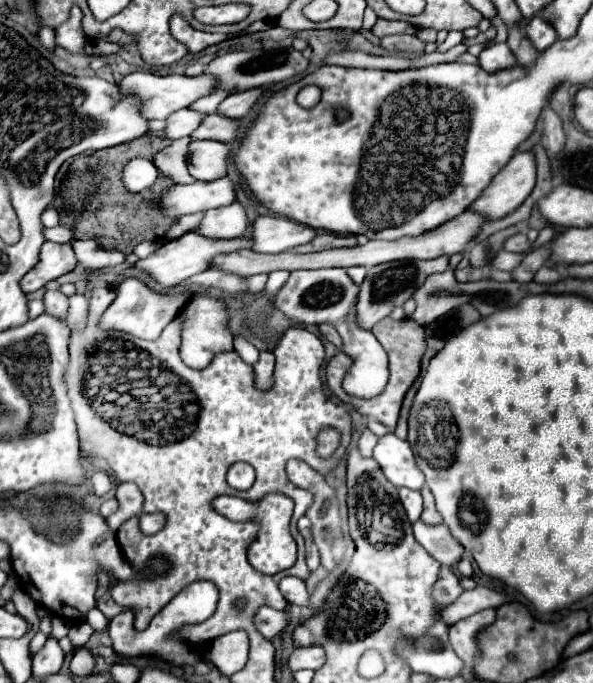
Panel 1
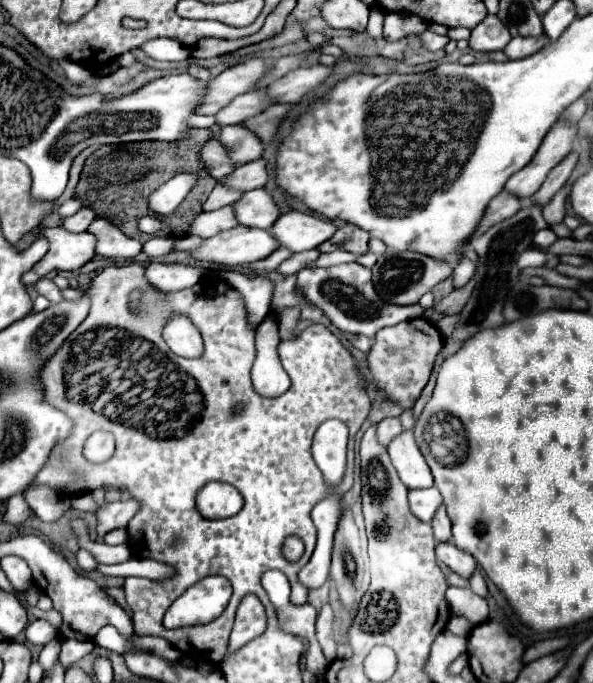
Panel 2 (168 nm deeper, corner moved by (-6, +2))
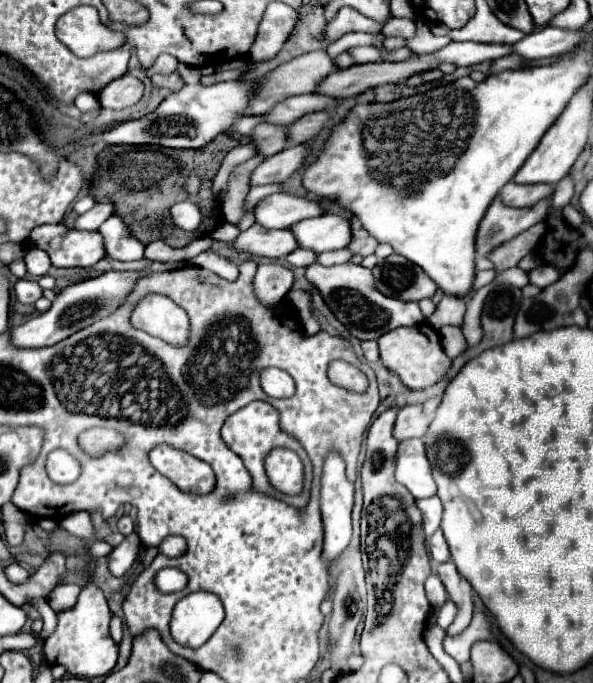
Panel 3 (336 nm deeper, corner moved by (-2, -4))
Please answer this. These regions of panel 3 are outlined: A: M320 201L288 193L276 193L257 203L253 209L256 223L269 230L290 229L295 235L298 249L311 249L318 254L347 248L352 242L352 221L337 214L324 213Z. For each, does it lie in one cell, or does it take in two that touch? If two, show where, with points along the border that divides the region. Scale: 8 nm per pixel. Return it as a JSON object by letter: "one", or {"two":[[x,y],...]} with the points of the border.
{"A":{"two":[[324,213],[298,221],[290,228]]}}

